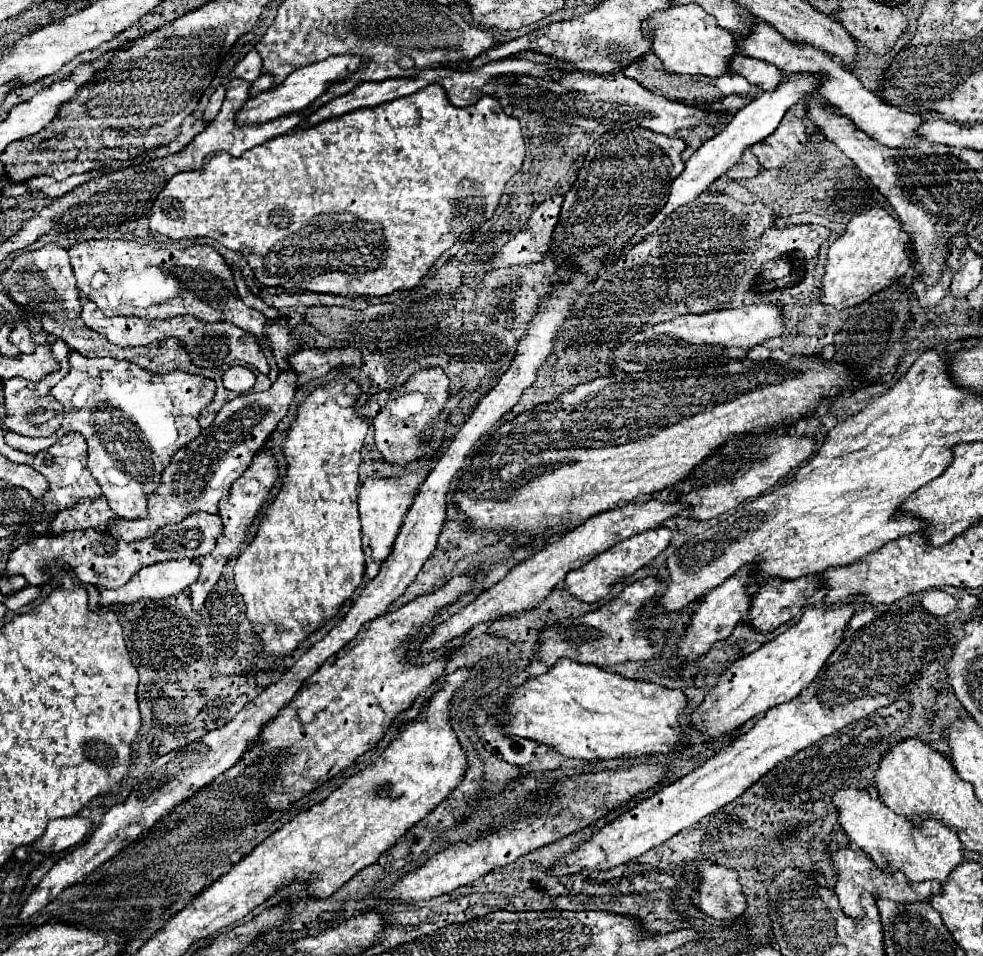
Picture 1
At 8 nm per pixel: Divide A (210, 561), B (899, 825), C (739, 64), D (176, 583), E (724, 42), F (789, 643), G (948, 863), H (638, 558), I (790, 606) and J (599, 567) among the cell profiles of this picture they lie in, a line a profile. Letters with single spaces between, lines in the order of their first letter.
A
B G
C
D
E
F
H J
I

